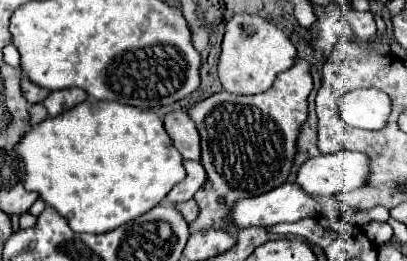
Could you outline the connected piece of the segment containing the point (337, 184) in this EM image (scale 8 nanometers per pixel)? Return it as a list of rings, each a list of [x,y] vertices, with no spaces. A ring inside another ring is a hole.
[[[340,150],[336,154],[320,154],[316,158],[306,160],[302,168],[298,170],[298,184],[314,196],[334,196],[340,192],[362,188],[366,184],[368,174],[370,174],[370,158],[366,154],[352,152],[352,150]]]

